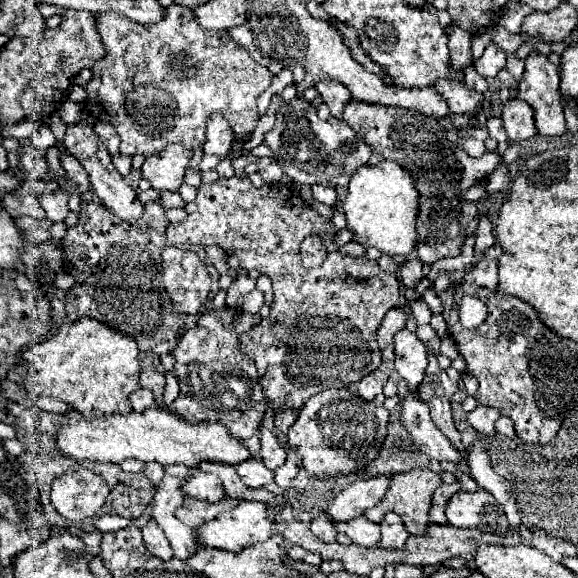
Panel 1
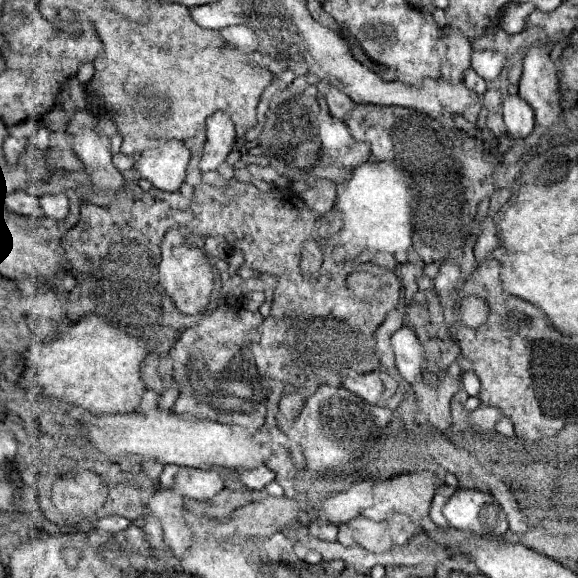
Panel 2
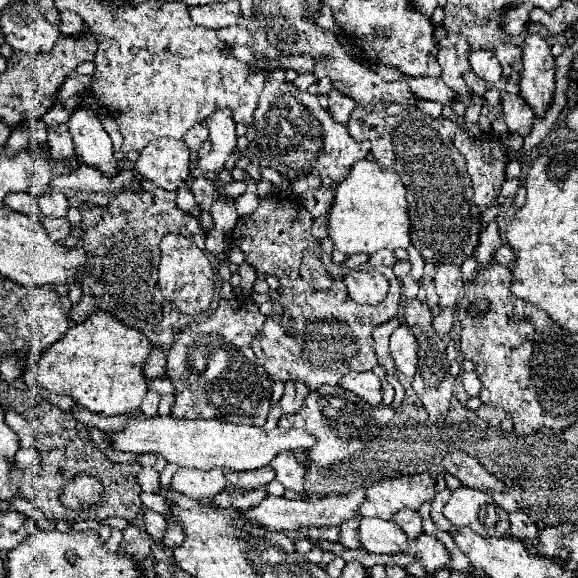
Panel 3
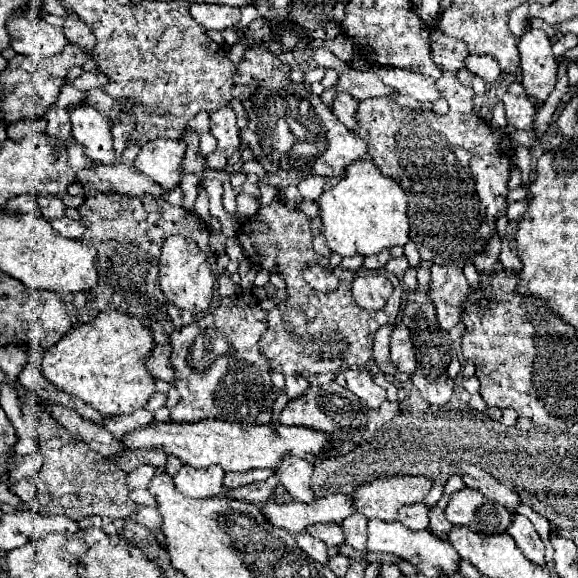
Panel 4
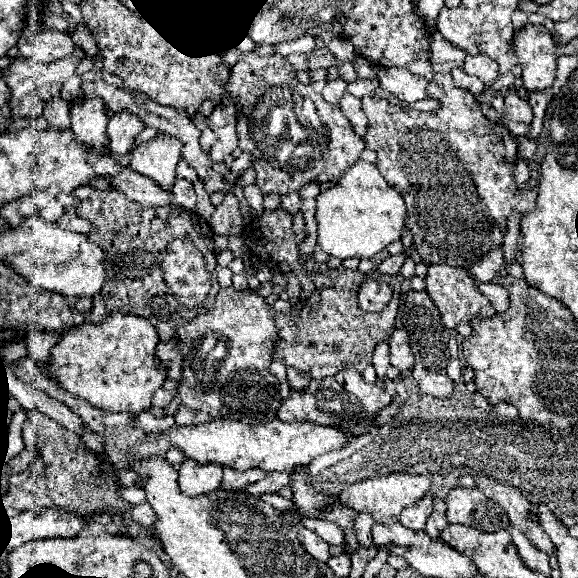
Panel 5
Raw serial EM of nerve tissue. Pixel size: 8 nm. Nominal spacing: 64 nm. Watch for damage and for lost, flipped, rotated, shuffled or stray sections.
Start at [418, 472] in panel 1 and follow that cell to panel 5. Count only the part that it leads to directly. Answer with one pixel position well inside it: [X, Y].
[383, 498]

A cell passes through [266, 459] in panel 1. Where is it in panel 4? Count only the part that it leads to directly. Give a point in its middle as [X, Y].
[295, 475]

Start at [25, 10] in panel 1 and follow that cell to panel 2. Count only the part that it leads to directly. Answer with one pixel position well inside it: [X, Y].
[19, 21]

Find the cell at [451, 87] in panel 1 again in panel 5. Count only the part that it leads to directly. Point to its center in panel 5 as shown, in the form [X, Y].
[407, 87]

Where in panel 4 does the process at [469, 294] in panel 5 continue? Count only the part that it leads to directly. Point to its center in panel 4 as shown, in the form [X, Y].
[449, 286]

